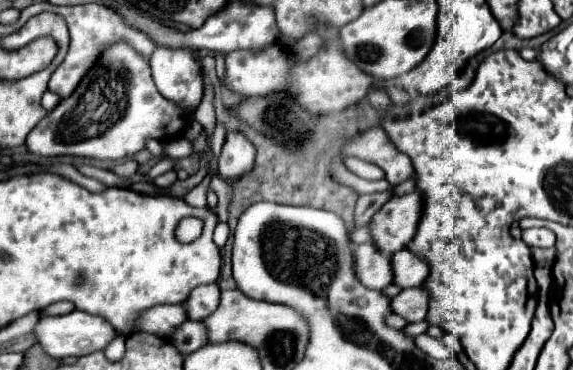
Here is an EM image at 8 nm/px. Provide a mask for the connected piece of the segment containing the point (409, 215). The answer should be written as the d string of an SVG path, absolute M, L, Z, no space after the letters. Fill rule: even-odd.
M417 191L389 199L371 219L371 241L375 247L385 253L393 255L413 239L417 223L421 217L421 195Z

